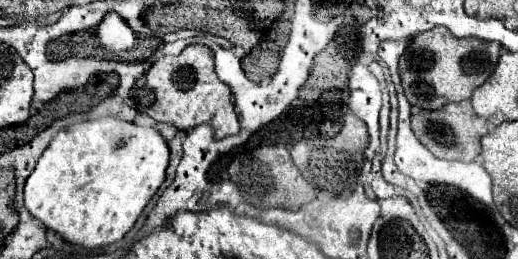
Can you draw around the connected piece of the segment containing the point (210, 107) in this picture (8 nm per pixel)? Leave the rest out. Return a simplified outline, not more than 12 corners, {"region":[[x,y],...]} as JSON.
{"region":[[213,50],[159,58],[131,88],[135,108],[215,138],[239,132]]}

